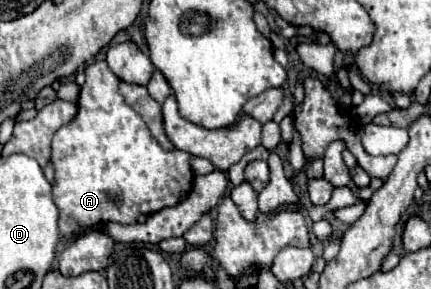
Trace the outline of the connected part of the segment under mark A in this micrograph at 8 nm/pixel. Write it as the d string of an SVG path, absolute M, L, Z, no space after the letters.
M94 61L86 67L86 83L80 87L76 117L60 127L52 139L54 163L54 201L60 209L60 235L66 239L76 227L90 227L92 223L122 223L134 225L138 215L152 215L164 207L176 207L192 189L194 171L190 165L192 153L180 149L162 149L152 137L144 119L124 101L118 91L118 77L110 71L106 61Z

